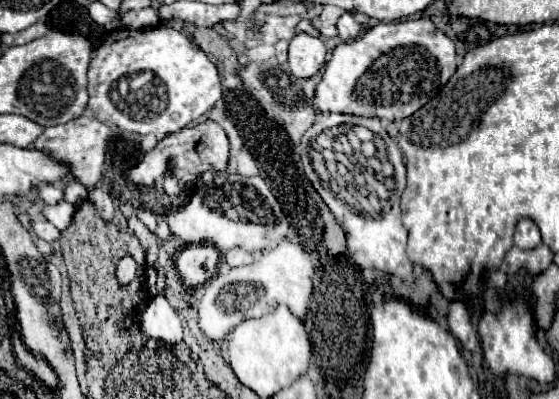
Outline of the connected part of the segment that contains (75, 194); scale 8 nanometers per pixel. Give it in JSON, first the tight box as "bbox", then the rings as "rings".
{"bbox":[65,177,89,207],"rings":[[[69,177],[69,179],[67,179],[67,187],[65,187],[65,199],[67,199],[73,207],[77,207],[79,201],[85,201],[87,197],[89,197],[89,191],[87,191],[79,181],[75,181],[73,177]]]}

